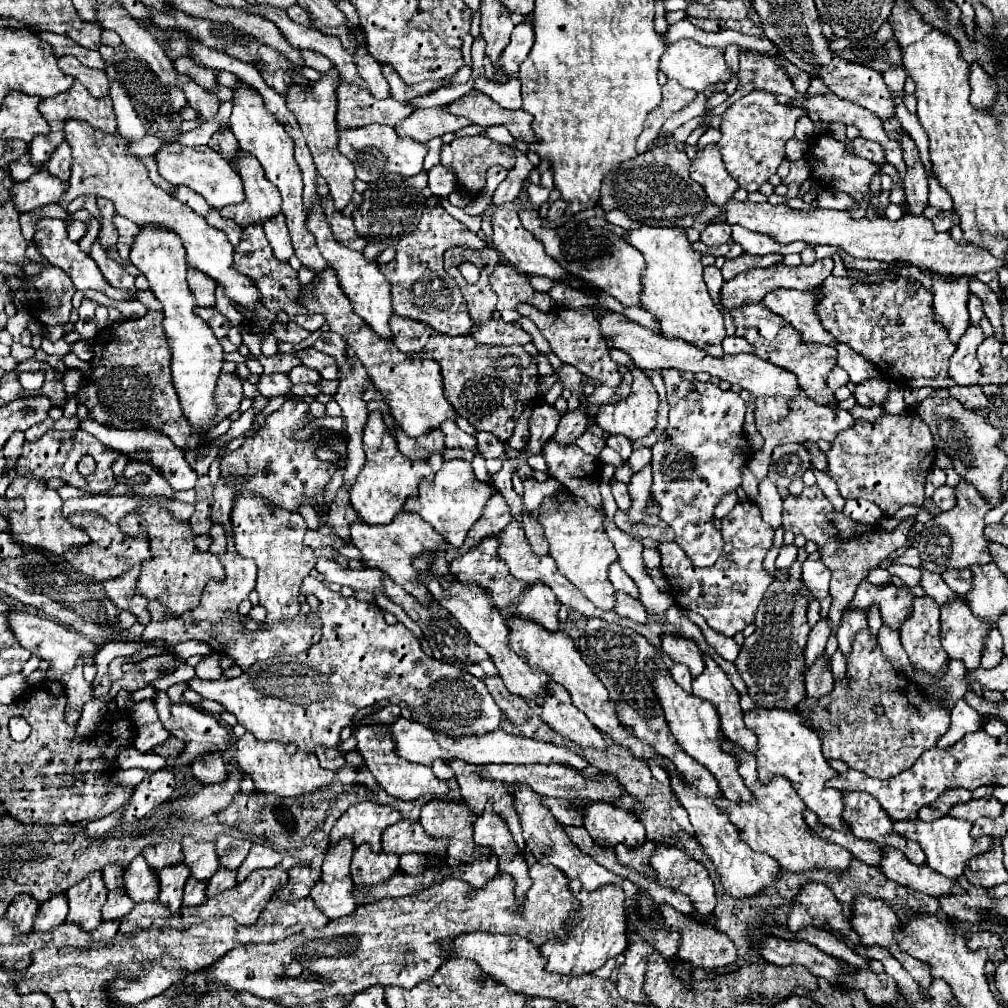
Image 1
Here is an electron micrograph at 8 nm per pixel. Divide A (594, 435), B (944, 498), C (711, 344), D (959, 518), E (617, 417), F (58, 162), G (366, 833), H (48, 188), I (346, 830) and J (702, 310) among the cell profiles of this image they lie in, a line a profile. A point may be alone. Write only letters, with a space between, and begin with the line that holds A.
A
B
C J
D
E
F
G I
H

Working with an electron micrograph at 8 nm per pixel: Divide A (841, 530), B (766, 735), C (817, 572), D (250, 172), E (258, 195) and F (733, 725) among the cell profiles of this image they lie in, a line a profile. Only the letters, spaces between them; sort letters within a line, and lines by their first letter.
A
B
C
D E
F

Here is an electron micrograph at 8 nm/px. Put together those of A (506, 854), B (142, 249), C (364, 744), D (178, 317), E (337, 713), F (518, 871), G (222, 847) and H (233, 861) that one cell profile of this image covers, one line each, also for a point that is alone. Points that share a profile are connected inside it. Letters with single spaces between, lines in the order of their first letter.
A F
B D
C
E
G H

